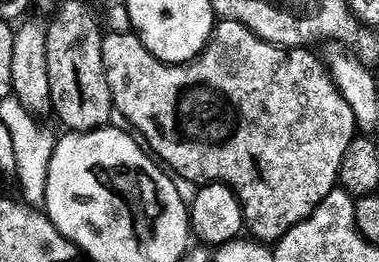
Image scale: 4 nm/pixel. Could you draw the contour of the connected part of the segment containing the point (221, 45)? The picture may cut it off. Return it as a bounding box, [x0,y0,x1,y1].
[98,19,358,245]

